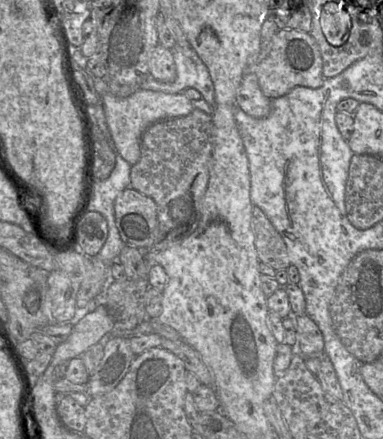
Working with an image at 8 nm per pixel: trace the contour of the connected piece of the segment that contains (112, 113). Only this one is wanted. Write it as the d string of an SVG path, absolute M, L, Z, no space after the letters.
M142 88L127 97L105 93L102 96L101 108L117 153L131 165L140 159L140 141L146 128L160 120L186 116L194 109L191 100L182 93L165 93Z

